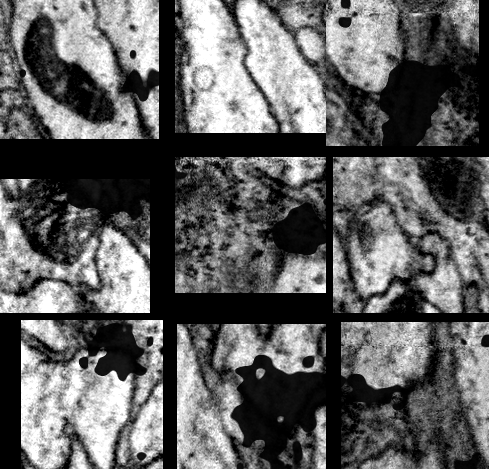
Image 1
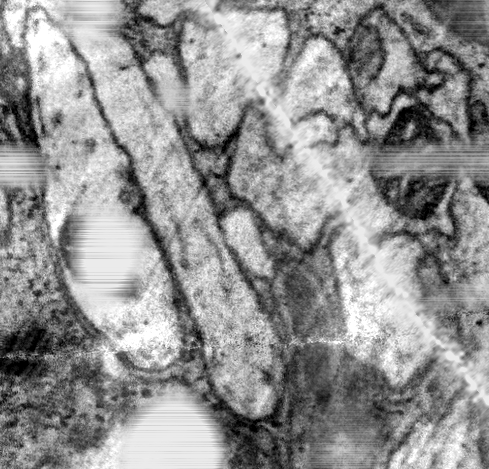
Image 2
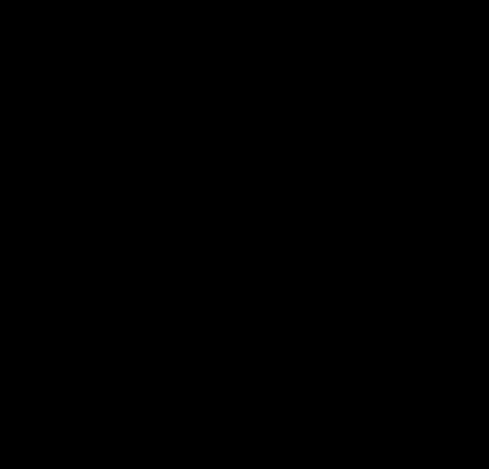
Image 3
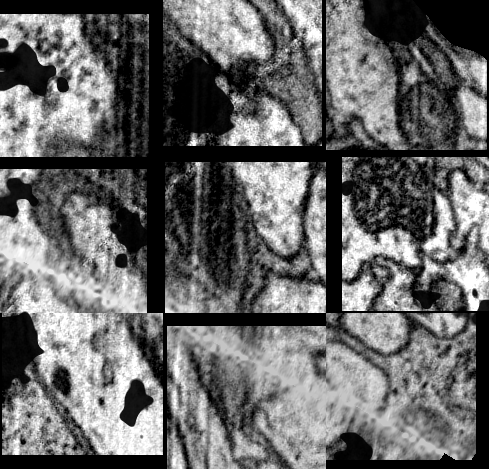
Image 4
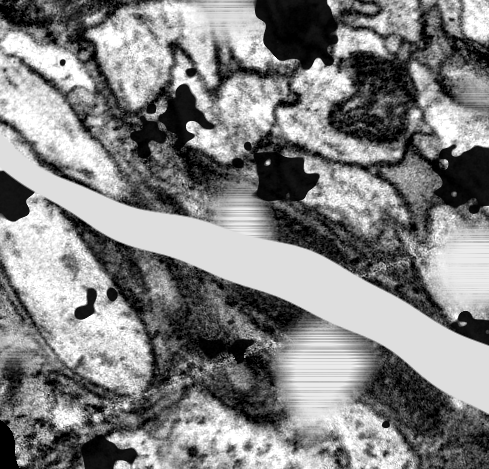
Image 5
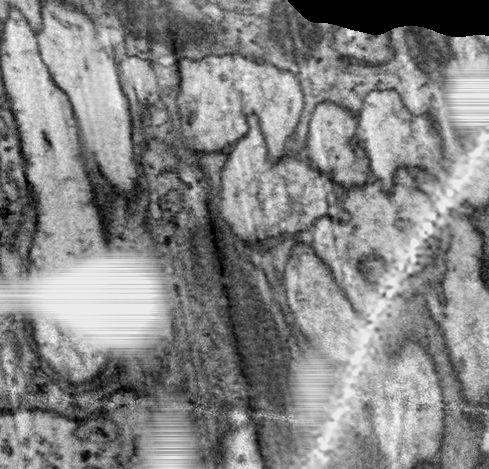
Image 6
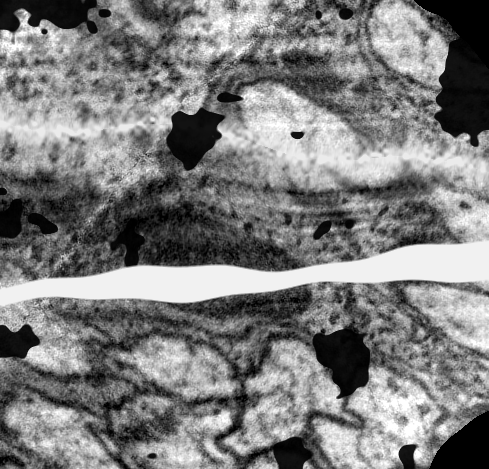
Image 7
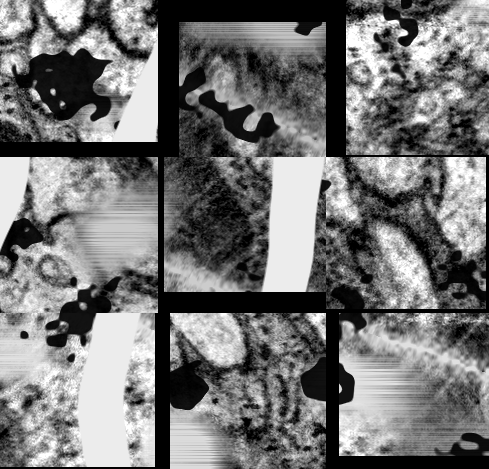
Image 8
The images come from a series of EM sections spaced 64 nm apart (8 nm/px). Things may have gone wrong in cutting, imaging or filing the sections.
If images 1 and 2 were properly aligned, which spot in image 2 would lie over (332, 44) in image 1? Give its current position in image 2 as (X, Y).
(220, 378)

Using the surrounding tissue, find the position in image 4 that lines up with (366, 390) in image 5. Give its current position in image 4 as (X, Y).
(133, 107)

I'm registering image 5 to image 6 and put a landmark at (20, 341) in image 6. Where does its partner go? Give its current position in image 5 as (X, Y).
(58, 373)

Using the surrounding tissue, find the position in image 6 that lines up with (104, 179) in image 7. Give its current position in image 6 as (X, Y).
(258, 430)

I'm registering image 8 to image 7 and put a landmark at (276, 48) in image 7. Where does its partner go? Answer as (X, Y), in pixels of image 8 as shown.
(357, 4)

